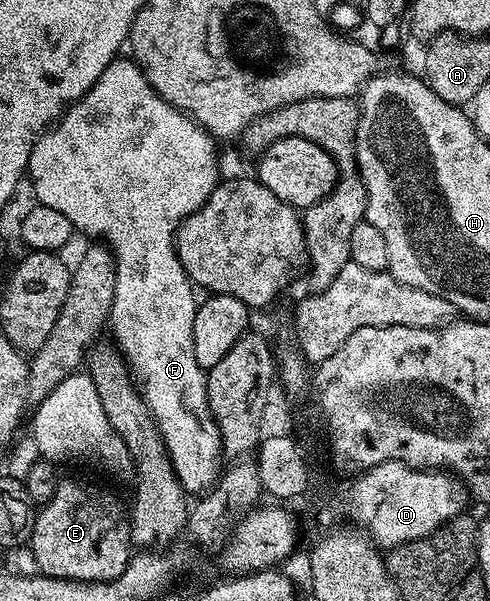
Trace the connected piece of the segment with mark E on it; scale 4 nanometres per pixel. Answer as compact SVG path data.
M60 480L49 503L36 512L29 542L40 574L66 581L116 581L133 556L128 510L99 485Z

